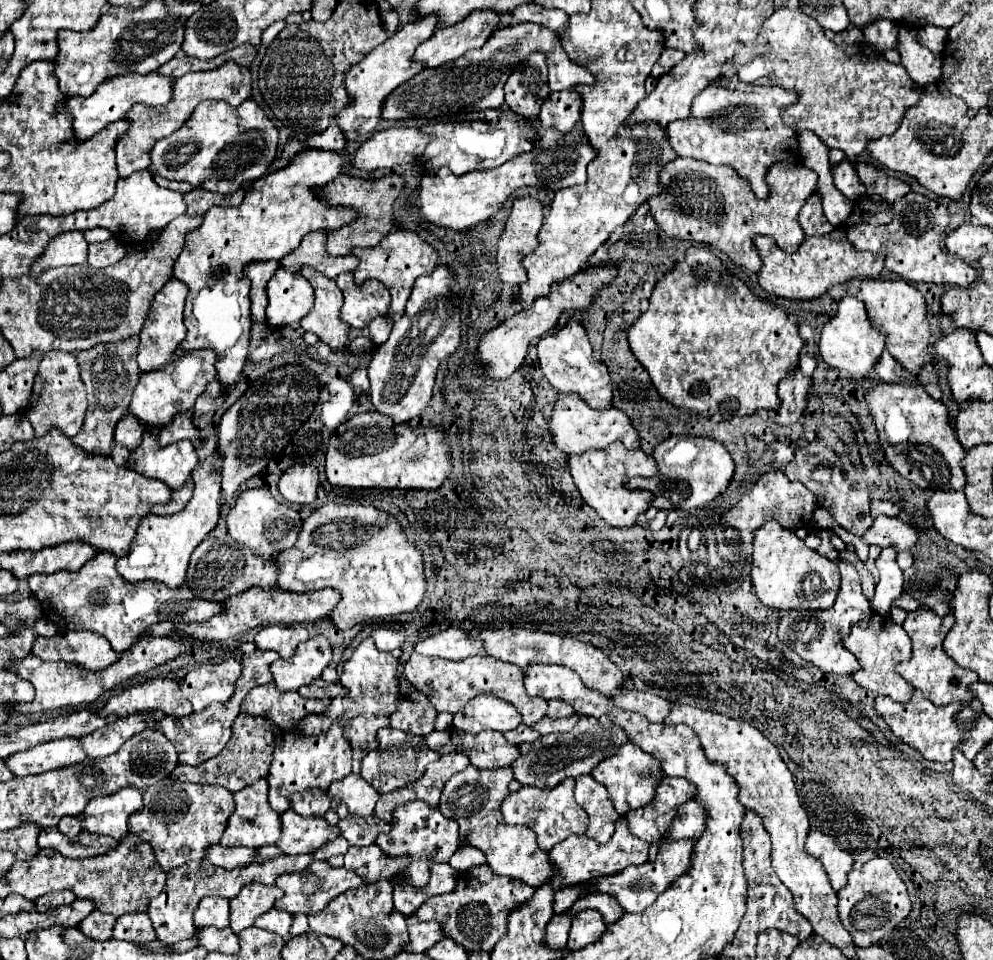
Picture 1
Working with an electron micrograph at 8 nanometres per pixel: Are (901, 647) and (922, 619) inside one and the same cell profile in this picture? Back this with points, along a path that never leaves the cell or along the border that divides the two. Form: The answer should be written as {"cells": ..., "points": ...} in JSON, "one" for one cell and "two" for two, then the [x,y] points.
{"cells":"two","points":[[902,625],[912,640],[912,654],[908,661],[902,661],[897,666],[897,672],[909,684],[912,684],[916,690]]}

